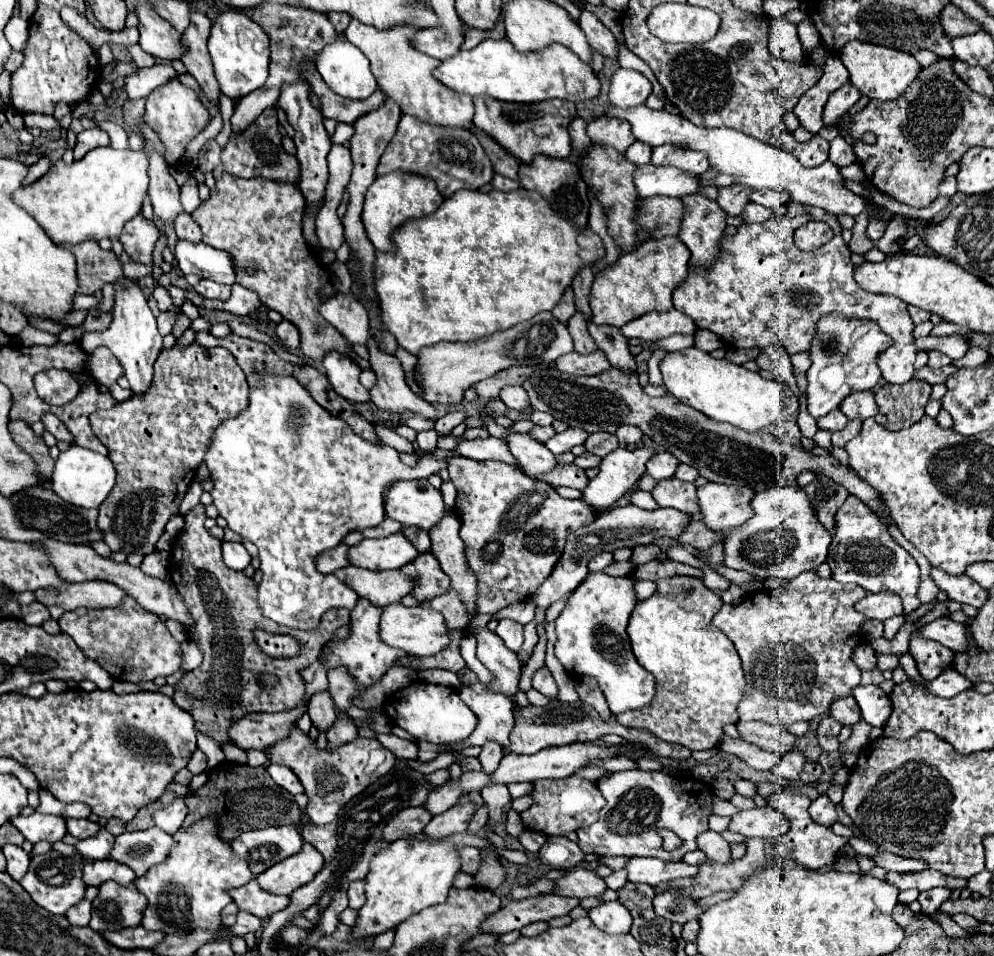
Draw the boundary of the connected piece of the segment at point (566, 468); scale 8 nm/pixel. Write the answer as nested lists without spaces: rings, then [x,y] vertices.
[[[558,464],[556,470],[552,470],[552,474],[544,474],[540,476],[540,480],[546,480],[552,486],[570,486],[570,488],[578,488],[584,490],[584,486],[588,484],[586,474],[574,466],[574,464]]]

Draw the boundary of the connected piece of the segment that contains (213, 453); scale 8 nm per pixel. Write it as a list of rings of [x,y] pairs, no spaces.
[[[264,376],[258,388],[250,388],[248,408],[238,418],[216,428],[204,462],[212,472],[214,490],[210,494],[220,516],[226,518],[230,530],[256,544],[260,550],[260,570],[264,576],[258,586],[258,608],[266,618],[300,630],[316,628],[320,616],[330,608],[352,610],[358,602],[358,594],[336,576],[316,572],[316,558],[336,548],[352,530],[374,528],[386,518],[382,492],[388,482],[428,478],[440,468],[446,468],[444,460],[432,458],[420,458],[414,468],[402,464],[400,454],[392,446],[368,442],[352,434],[352,428],[348,428],[342,418],[334,418],[314,402],[296,378],[288,376]]]

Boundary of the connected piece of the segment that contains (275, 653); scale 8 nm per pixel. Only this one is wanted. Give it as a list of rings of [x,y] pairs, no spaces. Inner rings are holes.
[[[252,630],[256,644],[270,658],[294,658],[300,654],[300,640],[288,634],[270,634],[266,630]]]

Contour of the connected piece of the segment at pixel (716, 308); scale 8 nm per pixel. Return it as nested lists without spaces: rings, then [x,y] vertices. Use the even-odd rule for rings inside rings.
[[[790,202],[788,212],[784,216],[772,216],[766,222],[760,224],[742,224],[738,228],[738,234],[722,238],[722,254],[718,262],[706,272],[700,274],[700,270],[690,270],[688,278],[674,290],[674,308],[688,314],[698,328],[706,328],[714,332],[726,346],[730,348],[758,348],[766,350],[768,346],[780,344],[786,348],[788,354],[808,352],[812,338],[816,336],[816,328],[820,318],[828,314],[838,314],[844,318],[862,318],[878,322],[880,330],[892,338],[892,346],[888,346],[880,356],[876,358],[876,364],[882,372],[882,378],[888,384],[904,384],[914,374],[914,358],[916,358],[916,338],[914,338],[914,322],[906,310],[906,304],[900,302],[900,298],[894,296],[880,296],[880,294],[868,294],[858,286],[854,280],[856,266],[852,264],[852,252],[842,240],[842,228],[838,218],[832,218],[826,210],[812,210],[810,206],[804,206],[800,202]],[[810,220],[822,220],[832,226],[834,238],[828,242],[828,246],[822,246],[816,252],[800,252],[794,246],[794,230]]]

